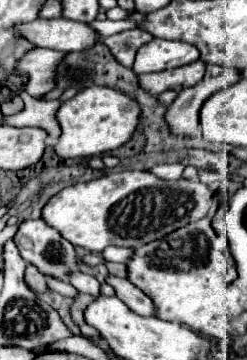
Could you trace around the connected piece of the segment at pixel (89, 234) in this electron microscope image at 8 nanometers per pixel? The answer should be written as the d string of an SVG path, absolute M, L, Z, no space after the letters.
M116 171L88 183L74 183L58 191L42 209L42 219L46 225L54 227L66 241L76 247L84 247L92 253L102 253L108 245L116 247L142 247L144 243L156 241L174 229L188 225L190 221L202 219L208 215L214 201L214 193L200 183L198 179L178 179L178 181L162 181L154 177L150 171Z

